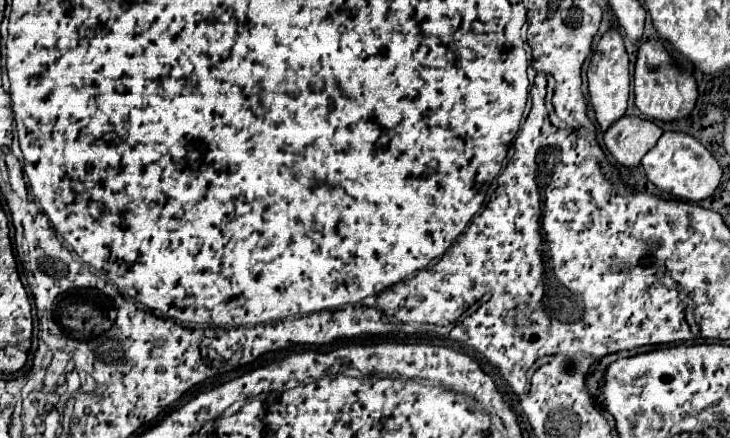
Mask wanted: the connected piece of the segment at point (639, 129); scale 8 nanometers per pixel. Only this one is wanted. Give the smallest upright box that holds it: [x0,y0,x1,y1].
[604,117,662,169]

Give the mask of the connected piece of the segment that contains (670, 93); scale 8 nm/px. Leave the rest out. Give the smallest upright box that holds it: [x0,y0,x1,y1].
[634,41,698,121]

